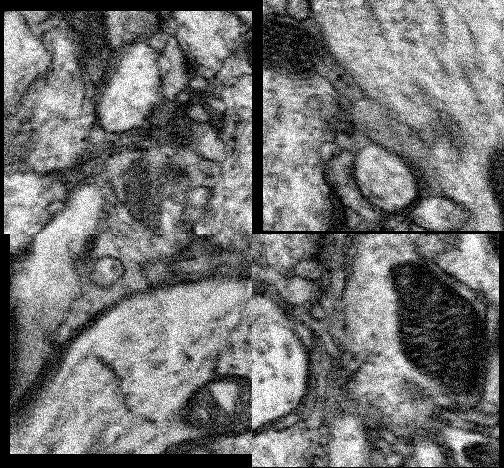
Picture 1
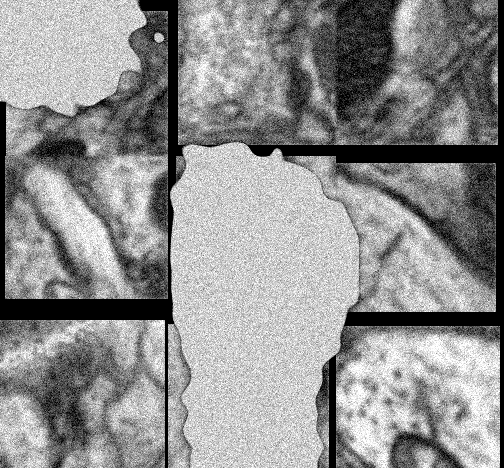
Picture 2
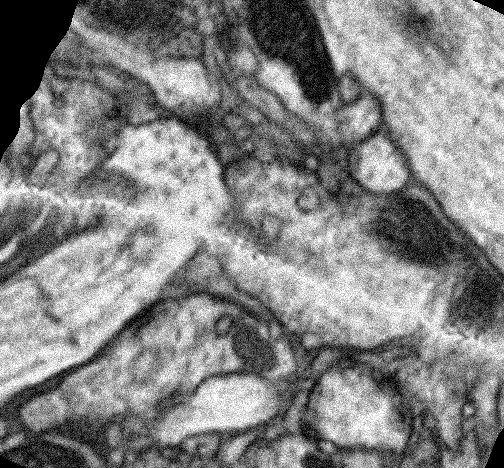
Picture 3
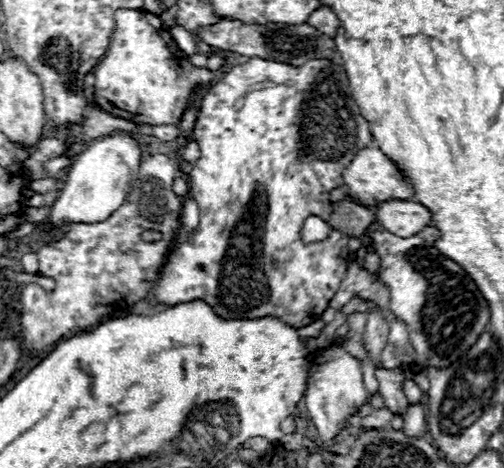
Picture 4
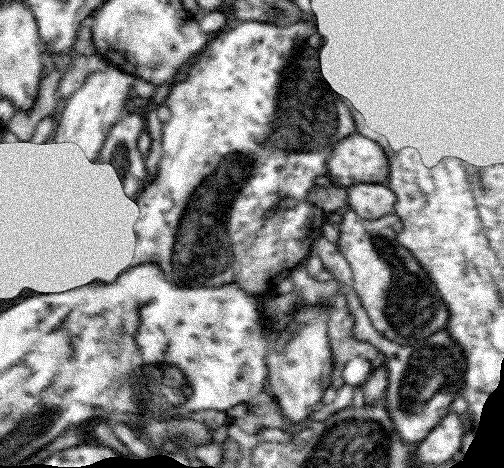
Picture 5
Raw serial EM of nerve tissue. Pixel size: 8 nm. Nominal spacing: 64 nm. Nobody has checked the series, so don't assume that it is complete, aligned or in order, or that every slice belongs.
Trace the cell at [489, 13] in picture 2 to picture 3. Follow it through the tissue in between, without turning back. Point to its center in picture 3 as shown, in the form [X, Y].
[265, 151]

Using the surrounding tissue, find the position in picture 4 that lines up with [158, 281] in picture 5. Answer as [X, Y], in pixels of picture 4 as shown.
[204, 320]

